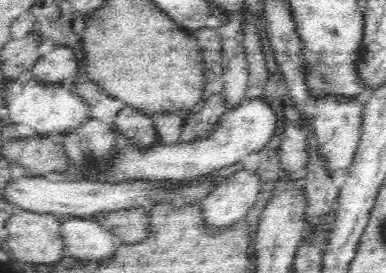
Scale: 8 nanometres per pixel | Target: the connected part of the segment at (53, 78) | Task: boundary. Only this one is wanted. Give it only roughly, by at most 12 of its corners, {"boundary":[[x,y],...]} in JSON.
{"boundary":[[55,47],[35,62],[32,79],[62,85],[77,73],[70,47]]}

